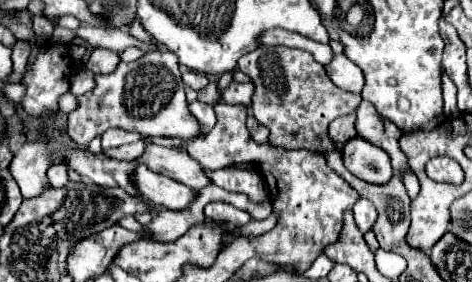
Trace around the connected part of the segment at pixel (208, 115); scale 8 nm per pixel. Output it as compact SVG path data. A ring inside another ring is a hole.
M193 101L193 103L189 105L189 111L199 119L203 133L207 133L207 131L213 129L213 125L215 125L213 105L207 105L207 103L201 103L201 101Z

